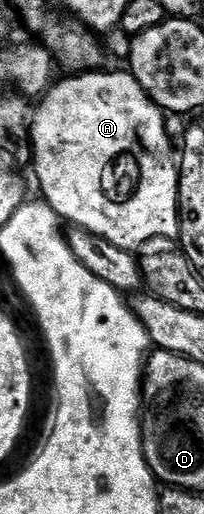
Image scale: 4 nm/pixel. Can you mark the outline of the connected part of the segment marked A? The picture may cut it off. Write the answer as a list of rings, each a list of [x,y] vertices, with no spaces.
[[[125,69],[122,71],[86,71],[76,77],[65,77],[60,81],[54,82],[40,96],[33,112],[32,120],[29,124],[29,142],[31,144],[31,160],[33,159],[33,171],[37,174],[37,183],[41,186],[44,202],[49,204],[49,208],[57,214],[57,218],[74,228],[90,231],[107,241],[111,245],[119,245],[119,249],[124,251],[136,252],[137,247],[144,248],[151,244],[155,239],[173,241],[181,234],[181,215],[177,211],[177,176],[179,174],[179,159],[175,154],[175,143],[169,140],[169,131],[165,128],[166,112],[162,111],[148,93],[135,81],[135,77]]]

